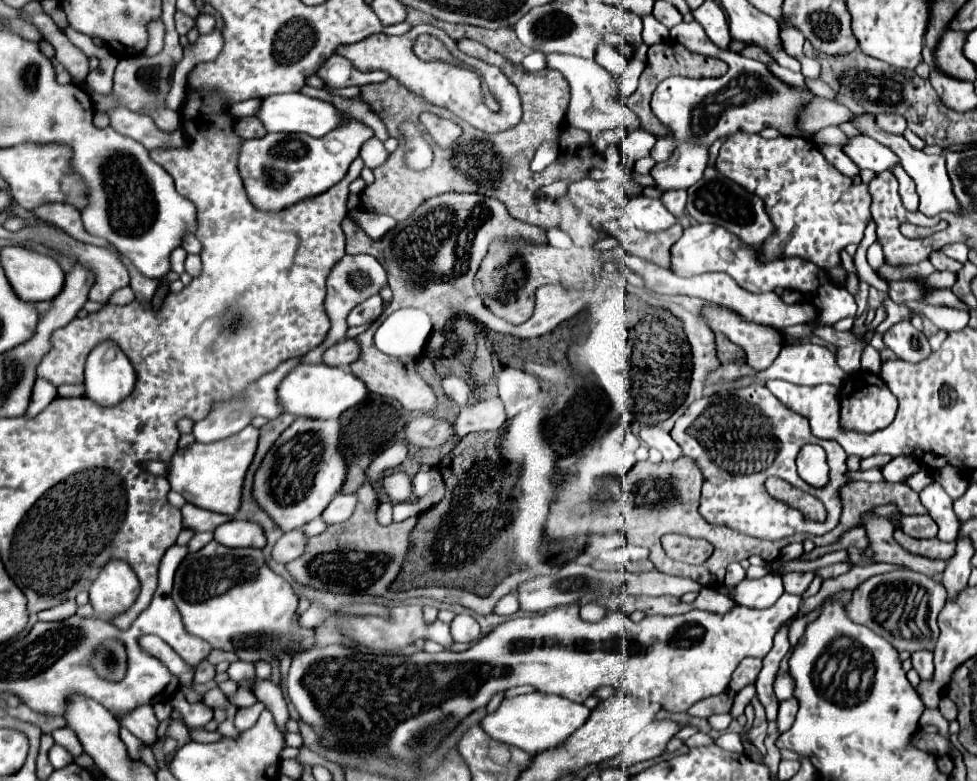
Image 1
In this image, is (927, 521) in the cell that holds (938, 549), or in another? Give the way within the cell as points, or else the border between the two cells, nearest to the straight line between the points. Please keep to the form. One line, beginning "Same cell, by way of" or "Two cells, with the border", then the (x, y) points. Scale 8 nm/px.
Two cells, with the border (896, 529), (902, 529), (902, 531), (905, 534), (908, 534), (910, 537), (918, 539), (929, 539), (937, 537)

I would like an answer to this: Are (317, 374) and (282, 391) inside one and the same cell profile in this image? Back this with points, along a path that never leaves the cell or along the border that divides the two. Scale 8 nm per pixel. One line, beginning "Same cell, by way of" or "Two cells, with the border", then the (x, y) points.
Same cell, by way of (285, 391)

